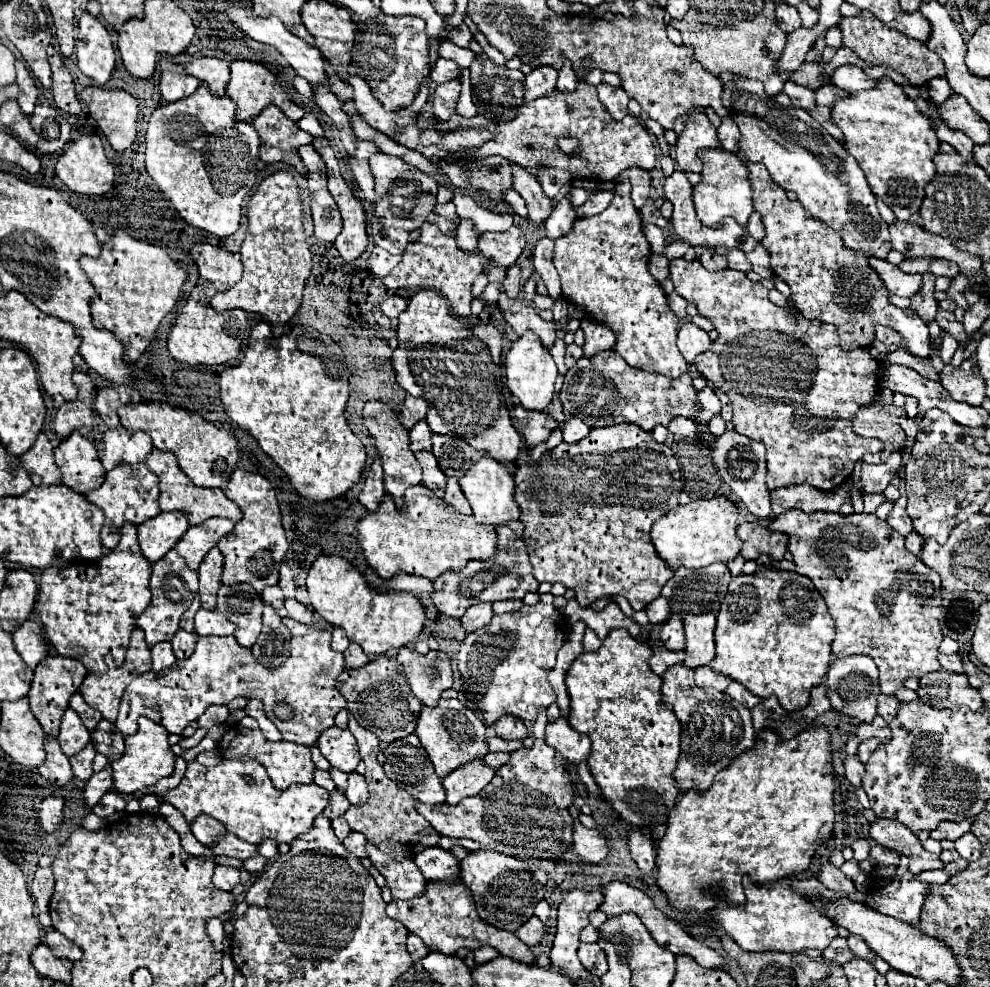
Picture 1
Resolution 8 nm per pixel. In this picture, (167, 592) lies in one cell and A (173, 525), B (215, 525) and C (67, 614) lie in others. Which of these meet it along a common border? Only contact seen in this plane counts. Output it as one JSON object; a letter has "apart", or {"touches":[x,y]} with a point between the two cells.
{"A":{"touches":[163,555]},"B":{"touches":[184,559]},"C":{"touches":[150,595]}}

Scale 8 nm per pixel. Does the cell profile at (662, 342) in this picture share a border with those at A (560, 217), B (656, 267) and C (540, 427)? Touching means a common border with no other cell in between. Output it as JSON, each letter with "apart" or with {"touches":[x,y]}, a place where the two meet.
{"A":{"touches":[568,230]},"B":{"touches":[650,272]},"C":"apart"}

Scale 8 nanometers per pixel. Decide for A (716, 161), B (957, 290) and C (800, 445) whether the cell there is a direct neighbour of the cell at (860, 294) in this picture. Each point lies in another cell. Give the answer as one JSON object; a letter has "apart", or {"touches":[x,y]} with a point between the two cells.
{"A":{"touches":[750,186]},"B":"apart","C":{"touches":[848,350]}}

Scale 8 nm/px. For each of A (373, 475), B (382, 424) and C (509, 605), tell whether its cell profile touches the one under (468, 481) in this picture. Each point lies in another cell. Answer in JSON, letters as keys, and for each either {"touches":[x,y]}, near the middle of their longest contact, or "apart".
{"A":"apart","B":"apart","C":"apart"}

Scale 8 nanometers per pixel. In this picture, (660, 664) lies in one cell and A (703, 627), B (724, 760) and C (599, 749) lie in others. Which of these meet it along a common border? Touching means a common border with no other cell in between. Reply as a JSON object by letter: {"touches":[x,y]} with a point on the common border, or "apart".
{"A":{"touches":[685,656]},"B":{"touches":[669,667]},"C":{"touches":[649,665]}}

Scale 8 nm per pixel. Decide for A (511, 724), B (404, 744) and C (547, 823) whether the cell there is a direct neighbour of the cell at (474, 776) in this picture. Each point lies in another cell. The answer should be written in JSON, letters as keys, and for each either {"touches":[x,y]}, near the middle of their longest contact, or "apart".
{"A":"apart","B":{"touches":[444,789]},"C":{"touches":[464,798]}}

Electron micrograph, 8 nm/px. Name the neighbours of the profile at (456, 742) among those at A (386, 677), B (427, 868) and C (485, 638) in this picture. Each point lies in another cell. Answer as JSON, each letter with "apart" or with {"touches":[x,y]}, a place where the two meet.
{"A":{"touches":[417,719]},"B":"apart","C":{"touches":[482,720]}}

